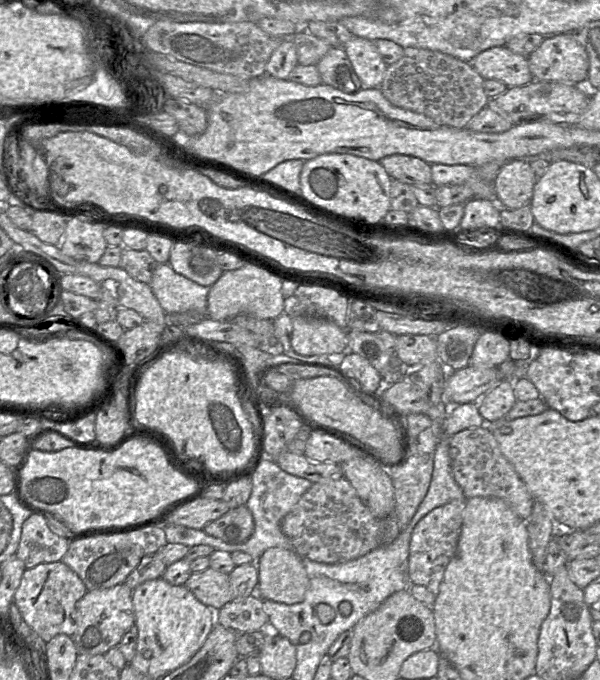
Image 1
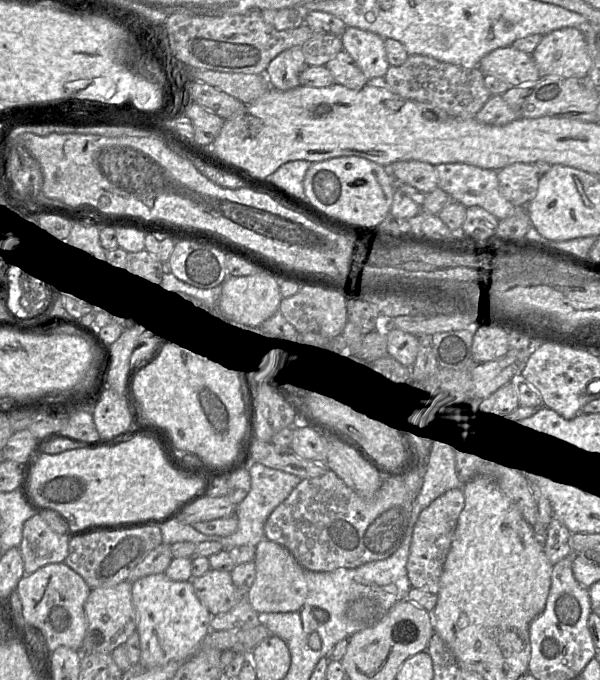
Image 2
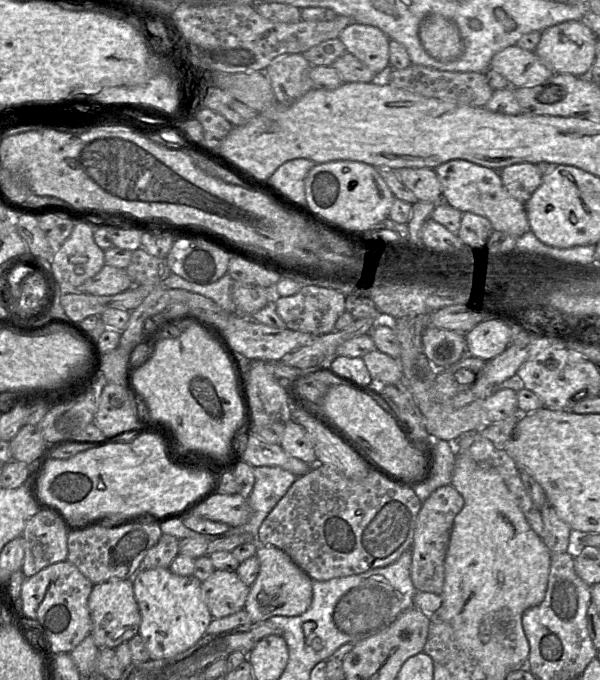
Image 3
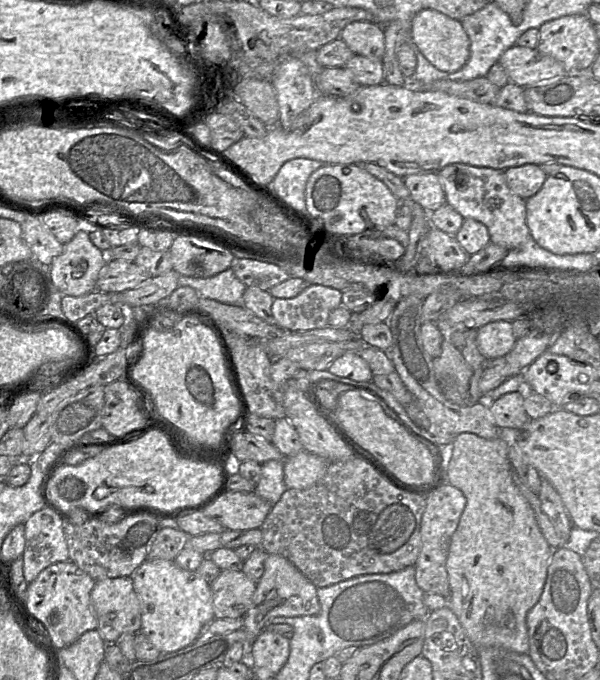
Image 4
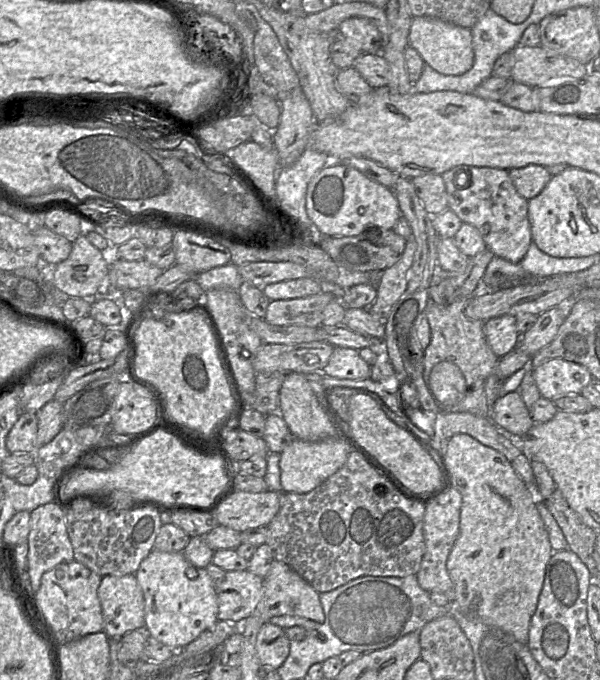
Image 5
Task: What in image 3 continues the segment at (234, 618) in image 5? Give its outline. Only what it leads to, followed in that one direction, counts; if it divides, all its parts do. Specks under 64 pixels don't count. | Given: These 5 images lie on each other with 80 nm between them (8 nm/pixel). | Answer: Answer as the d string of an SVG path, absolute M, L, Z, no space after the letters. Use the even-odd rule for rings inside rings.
M215 569L201 582L201 590L212 617L223 618L245 607L250 586L235 571Z

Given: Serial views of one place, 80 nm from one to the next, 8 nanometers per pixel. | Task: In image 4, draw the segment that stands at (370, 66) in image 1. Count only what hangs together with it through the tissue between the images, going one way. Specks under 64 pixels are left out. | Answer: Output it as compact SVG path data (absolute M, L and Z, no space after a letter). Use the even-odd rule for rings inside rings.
M355 21L342 30L340 37L355 55L381 60L385 51L383 26L378 23Z

